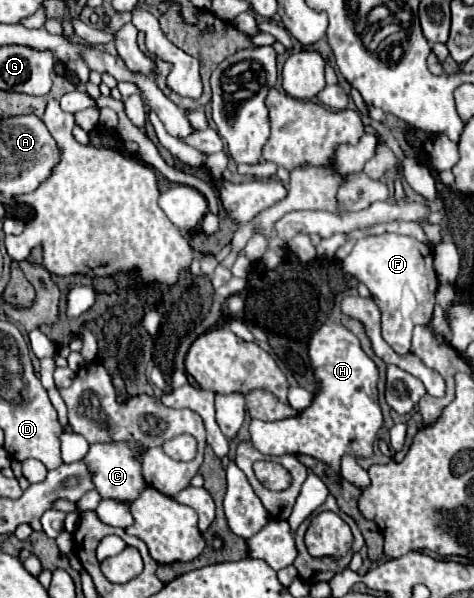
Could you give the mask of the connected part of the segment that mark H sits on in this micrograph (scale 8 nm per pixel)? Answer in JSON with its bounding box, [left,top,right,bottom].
[250,320,382,474]

